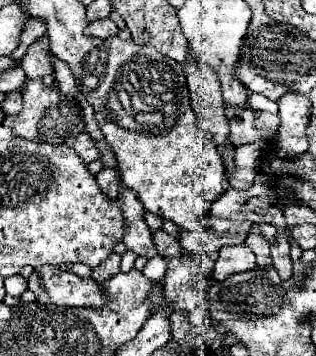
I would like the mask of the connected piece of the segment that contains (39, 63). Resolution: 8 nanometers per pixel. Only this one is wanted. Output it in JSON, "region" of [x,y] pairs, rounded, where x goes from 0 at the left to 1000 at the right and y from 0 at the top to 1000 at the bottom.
{"region":[[[136,98],[104,126],[92,126],[85,149],[66,166],[66,188],[79,194],[85,216],[130,222],[142,233],[142,244],[155,244],[168,233],[168,194],[155,194],[155,154],[142,154],[149,138],[155,138],[155,110],[149,110],[149,98]]]}

